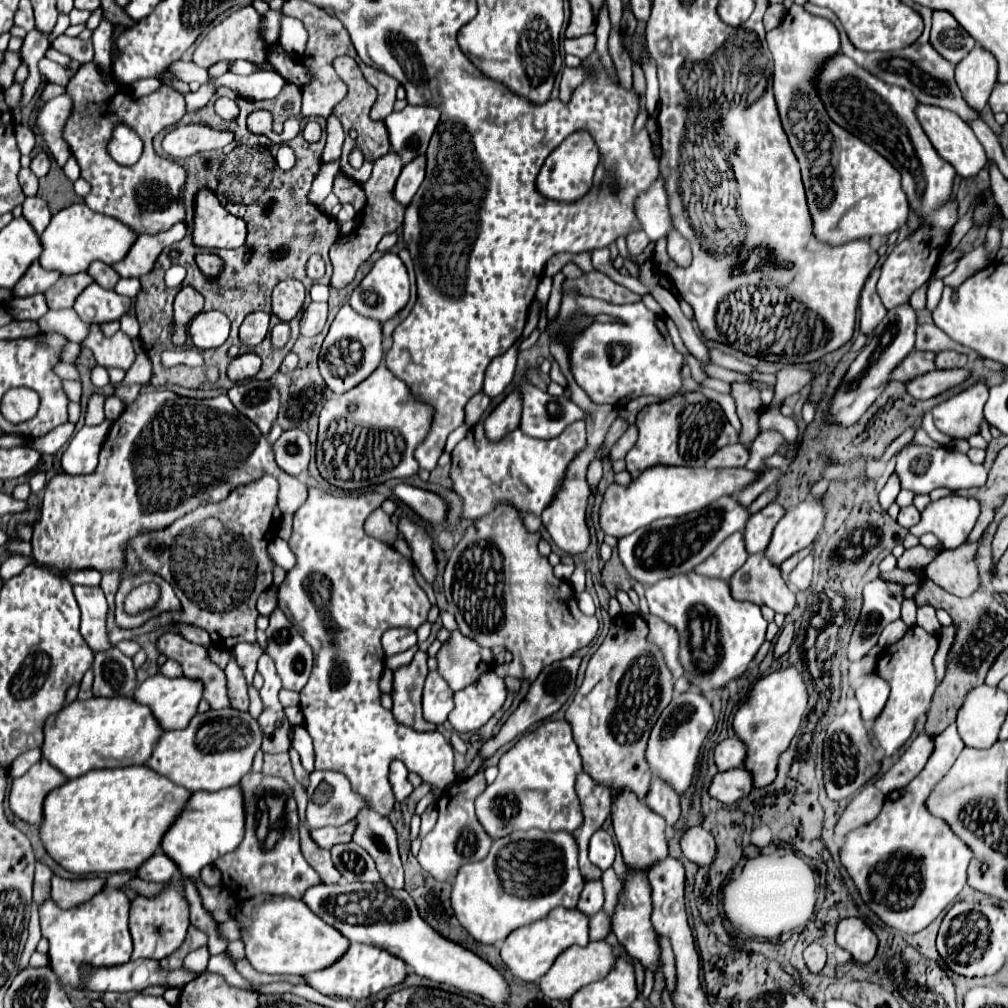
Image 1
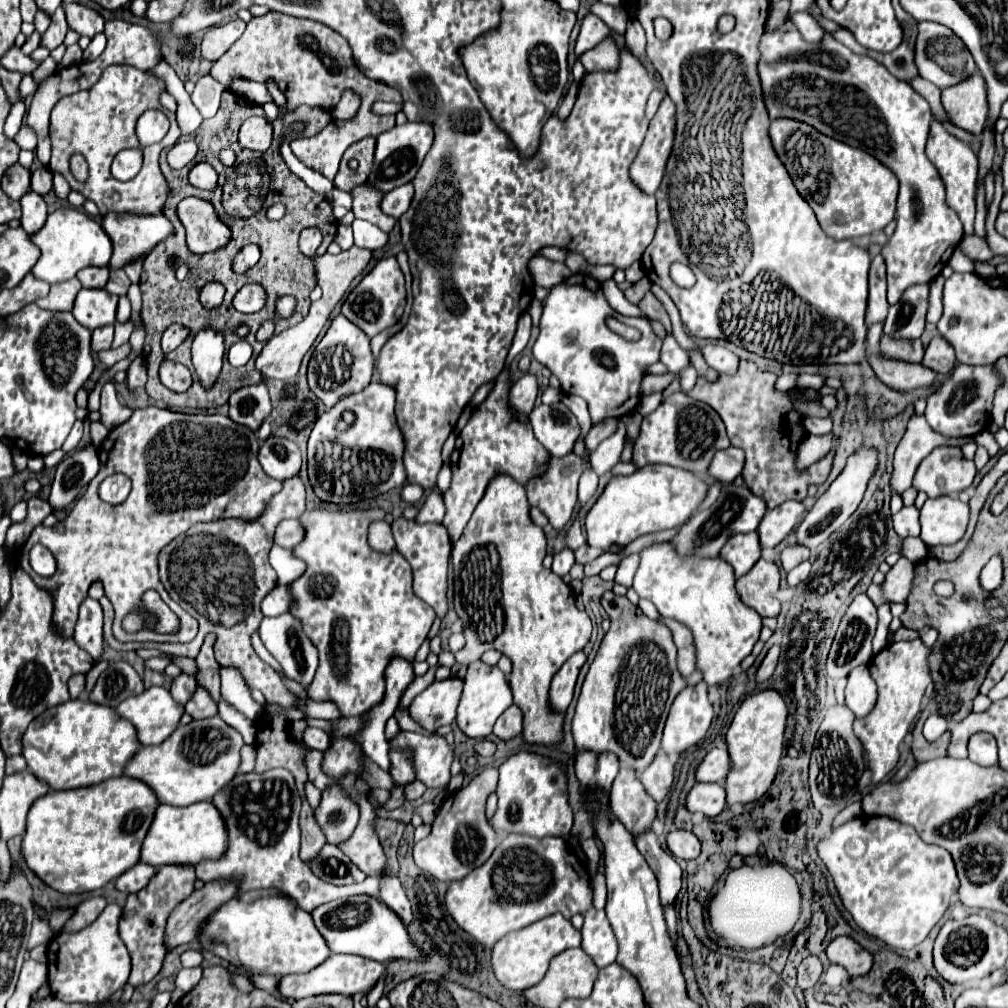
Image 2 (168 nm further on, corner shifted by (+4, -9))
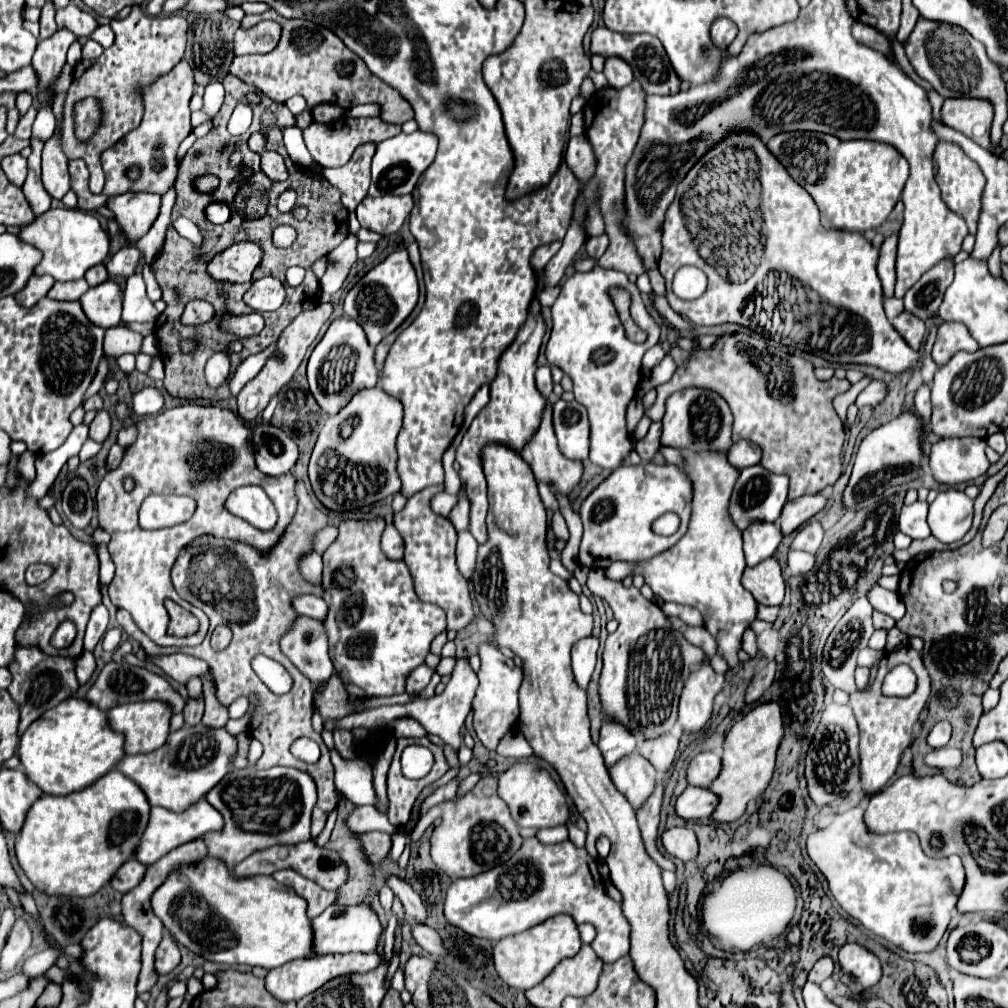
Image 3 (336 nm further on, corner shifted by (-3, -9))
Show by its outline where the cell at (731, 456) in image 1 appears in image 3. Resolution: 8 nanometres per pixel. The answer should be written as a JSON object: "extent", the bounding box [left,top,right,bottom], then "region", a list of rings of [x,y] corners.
{"extent":[728,440,762,470],"region":[[[740,440],[740,442],[734,442],[730,446],[730,450],[728,450],[728,460],[738,470],[758,464],[760,458],[762,458],[762,448],[758,444],[754,444],[754,442]]]}

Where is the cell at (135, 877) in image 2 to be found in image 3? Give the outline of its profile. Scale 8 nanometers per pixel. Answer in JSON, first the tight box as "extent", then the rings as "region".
{"extent":[110,860,146,892],"region":[[[126,860],[114,874],[114,878],[110,880],[110,886],[118,892],[130,892],[130,888],[134,888],[134,884],[138,884],[138,880],[142,880],[142,872],[146,872],[146,866],[140,864],[138,860]]]}

